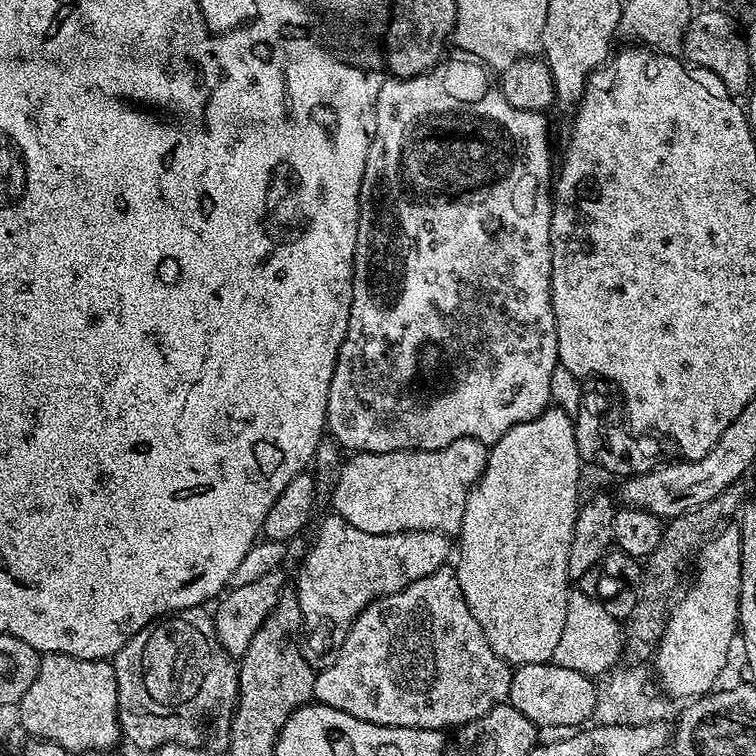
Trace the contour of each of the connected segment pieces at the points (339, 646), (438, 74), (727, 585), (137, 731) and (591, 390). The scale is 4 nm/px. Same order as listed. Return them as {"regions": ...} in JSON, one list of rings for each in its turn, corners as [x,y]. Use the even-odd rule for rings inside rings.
{"regions":[[[[328,514],[320,524],[320,533],[317,534],[312,549],[305,554],[304,561],[300,564],[300,573],[297,574],[294,585],[298,606],[302,606],[302,651],[306,662],[310,662],[310,666],[317,670],[334,666],[334,662],[338,662],[338,654],[344,649],[350,626],[358,618],[358,614],[364,612],[364,607],[380,596],[394,594],[410,582],[418,582],[418,578],[426,578],[434,574],[434,570],[445,567],[454,552],[453,545],[451,548],[448,544],[451,544],[449,537],[443,532],[366,534],[366,530],[350,526],[350,522],[340,516]]],[[[467,54],[449,55],[441,59],[439,64],[433,66],[429,72],[423,72],[421,76],[412,76],[408,80],[399,78],[385,79],[382,90],[378,90],[378,102],[376,103],[376,129],[370,142],[370,150],[366,154],[366,170],[362,174],[362,186],[360,187],[360,217],[358,218],[358,242],[356,243],[356,265],[352,267],[352,305],[350,306],[350,322],[346,330],[346,338],[340,347],[340,353],[334,366],[334,378],[330,378],[330,394],[328,395],[328,422],[327,431],[331,439],[340,445],[341,449],[349,453],[358,452],[429,452],[450,446],[458,438],[473,436],[485,446],[491,446],[506,434],[514,426],[522,422],[530,422],[541,416],[552,404],[552,391],[550,390],[550,374],[558,366],[558,334],[554,322],[554,310],[552,309],[552,247],[550,246],[550,226],[552,225],[552,202],[554,199],[554,160],[552,164],[552,144],[548,141],[548,120],[544,112],[531,112],[510,106],[499,87],[488,81],[489,69],[481,64],[474,56]],[[423,344],[437,344],[444,351],[448,359],[448,385],[441,392],[427,392],[424,388],[416,388],[416,379],[420,376],[420,347]]],[[[724,526],[704,544],[698,553],[700,581],[681,595],[669,611],[664,636],[654,656],[656,668],[660,671],[660,684],[669,697],[695,698],[705,695],[717,687],[716,679],[728,664],[732,643],[738,640],[740,623],[740,529]]],[[[203,607],[183,608],[180,612],[174,612],[167,616],[161,616],[159,620],[153,620],[138,634],[134,634],[134,638],[130,638],[130,642],[126,642],[126,646],[122,646],[122,650],[117,652],[111,661],[112,668],[116,672],[116,685],[118,686],[120,731],[127,739],[129,736],[140,748],[151,750],[161,748],[163,744],[185,744],[191,748],[204,748],[209,746],[208,744],[224,746],[228,743],[232,719],[236,713],[236,699],[240,697],[240,673],[237,661],[228,655],[228,652],[222,646],[222,642],[218,642],[215,619],[209,613],[207,616],[204,611]]],[[[588,378],[583,381],[582,387],[584,393],[580,399],[580,408],[574,414],[576,445],[581,461],[585,465],[593,464],[604,472],[613,472],[619,478],[649,471],[648,456],[640,449],[640,444],[636,441],[639,439],[626,427],[621,413],[615,412],[618,400],[615,395],[611,396],[611,392],[614,392],[613,385],[599,378]]]]}

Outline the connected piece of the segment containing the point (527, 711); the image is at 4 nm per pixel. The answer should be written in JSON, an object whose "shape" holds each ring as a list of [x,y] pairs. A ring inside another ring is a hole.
{"shape":[[[549,662],[517,665],[511,676],[507,703],[522,711],[537,727],[576,728],[588,722],[586,720],[598,708],[599,699],[596,683],[591,677]]]}

